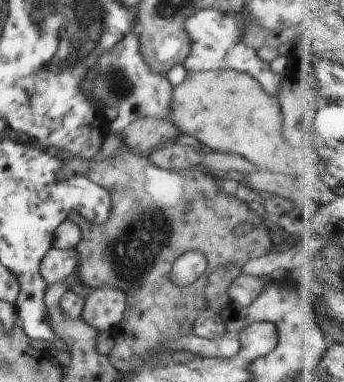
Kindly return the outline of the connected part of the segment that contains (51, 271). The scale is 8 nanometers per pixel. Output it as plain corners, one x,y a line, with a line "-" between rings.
52,247
42,258
40,273
48,286
65,280
70,274
75,273
79,265
79,255
76,248
62,249

